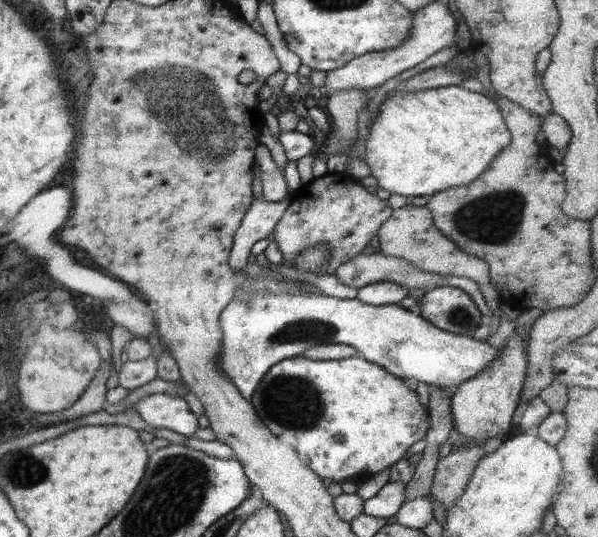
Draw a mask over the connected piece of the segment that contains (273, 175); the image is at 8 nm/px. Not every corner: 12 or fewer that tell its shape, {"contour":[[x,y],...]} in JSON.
{"contour":[[265,145],[257,147],[262,197],[270,203],[286,199],[285,175]]}

